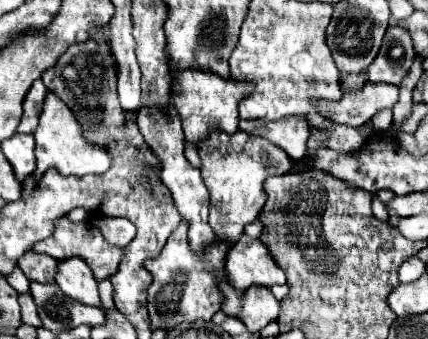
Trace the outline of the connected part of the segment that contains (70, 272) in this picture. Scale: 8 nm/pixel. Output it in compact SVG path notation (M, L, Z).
M82 258L60 260L60 270L56 274L56 284L60 290L76 302L84 302L88 306L100 306L98 282L88 270L88 264Z

